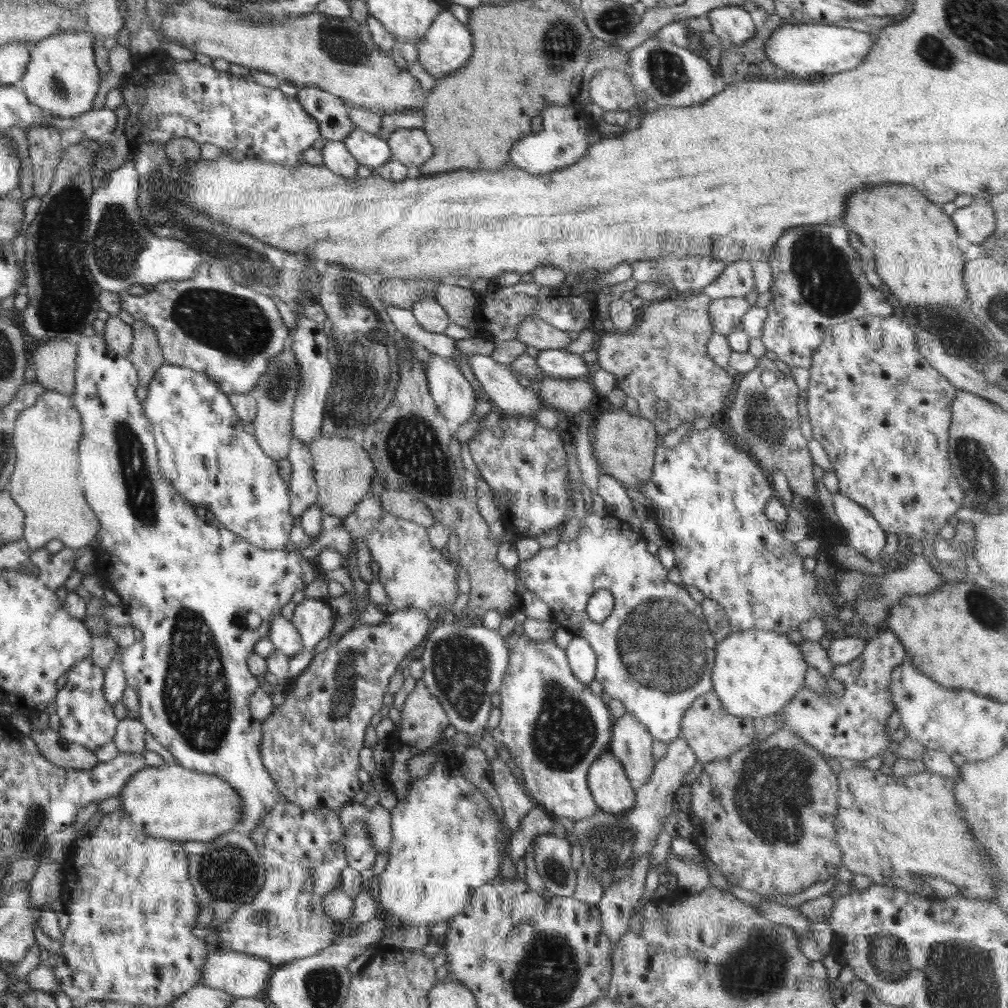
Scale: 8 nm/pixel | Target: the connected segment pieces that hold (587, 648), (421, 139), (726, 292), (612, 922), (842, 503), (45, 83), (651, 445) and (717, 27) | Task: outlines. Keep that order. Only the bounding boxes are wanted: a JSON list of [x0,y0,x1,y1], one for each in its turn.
[[565,637,597,686],[386,128,433,178],[701,260,754,301],[596,852,650,949],[832,492,887,564],[18,31,100,118],[593,409,658,490],[707,5,756,45]]

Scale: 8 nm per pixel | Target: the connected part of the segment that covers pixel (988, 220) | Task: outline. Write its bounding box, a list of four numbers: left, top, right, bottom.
[950,201,996,244]

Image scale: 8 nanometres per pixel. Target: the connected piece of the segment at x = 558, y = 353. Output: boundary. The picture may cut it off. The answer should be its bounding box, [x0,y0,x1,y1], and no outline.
[535,348,589,378]

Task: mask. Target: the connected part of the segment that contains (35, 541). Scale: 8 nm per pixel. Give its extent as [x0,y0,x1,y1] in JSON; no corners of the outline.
[7,390,99,551]

